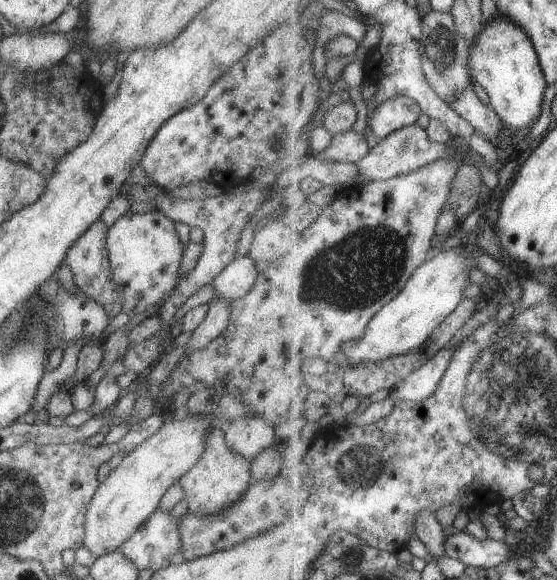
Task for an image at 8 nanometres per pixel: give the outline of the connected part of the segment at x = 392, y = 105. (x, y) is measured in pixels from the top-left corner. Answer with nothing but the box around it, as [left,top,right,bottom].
[370,95,422,140]

